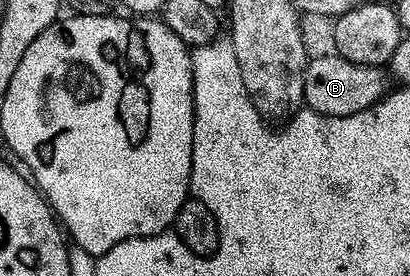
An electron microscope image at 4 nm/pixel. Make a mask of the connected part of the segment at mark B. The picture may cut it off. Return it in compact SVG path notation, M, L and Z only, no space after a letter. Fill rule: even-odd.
M338 54L330 55L319 56L316 60L315 57L308 59L303 87L303 103L306 107L326 116L348 116L361 114L361 110L369 110L369 106L379 103L388 95L388 73L382 67L365 66L349 62L349 58Z

